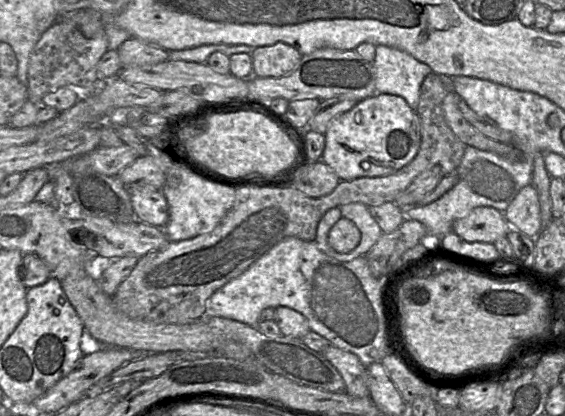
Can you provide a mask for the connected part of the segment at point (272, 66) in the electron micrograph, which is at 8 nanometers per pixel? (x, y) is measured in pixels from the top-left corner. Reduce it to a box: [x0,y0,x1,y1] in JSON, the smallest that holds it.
[252,42,302,78]

